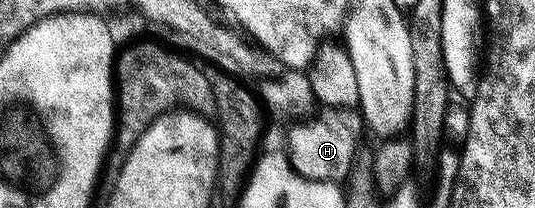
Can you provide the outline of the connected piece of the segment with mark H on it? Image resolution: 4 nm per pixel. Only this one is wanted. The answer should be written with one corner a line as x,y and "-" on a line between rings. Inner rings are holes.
322,107
319,112
315,119
306,119
287,133
285,154
294,172
305,179
345,180
358,150
357,138
364,131
364,120
357,110
345,107

